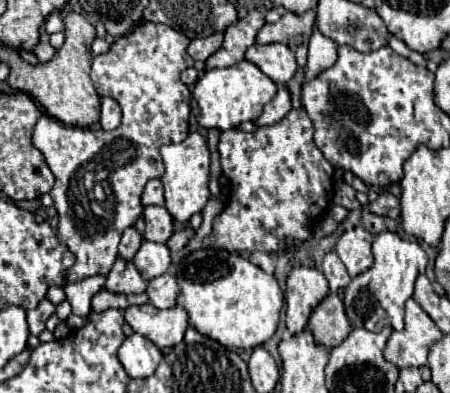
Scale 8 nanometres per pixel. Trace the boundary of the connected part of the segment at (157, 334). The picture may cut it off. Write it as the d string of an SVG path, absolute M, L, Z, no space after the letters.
M150 303L132 305L124 311L124 319L136 333L148 337L160 349L178 345L184 339L184 331L188 327L188 313L182 307L160 311Z

